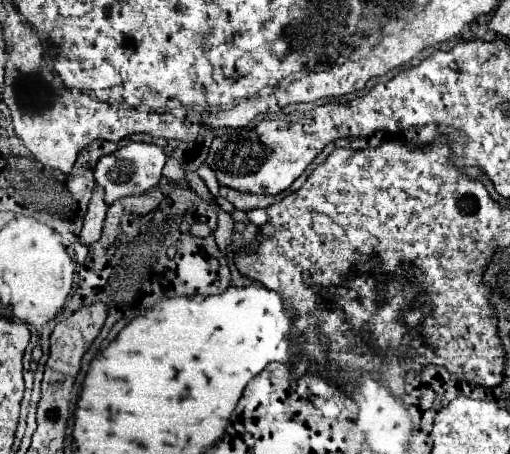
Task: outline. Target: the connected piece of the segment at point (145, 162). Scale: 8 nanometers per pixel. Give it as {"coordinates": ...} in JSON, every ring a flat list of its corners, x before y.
{"coordinates":[[130,142,116,152,102,156,96,164,96,184,106,190,106,204,116,202,124,196,140,196,154,188,162,178,162,168,166,164,166,154,160,146,144,144,144,142]]}

